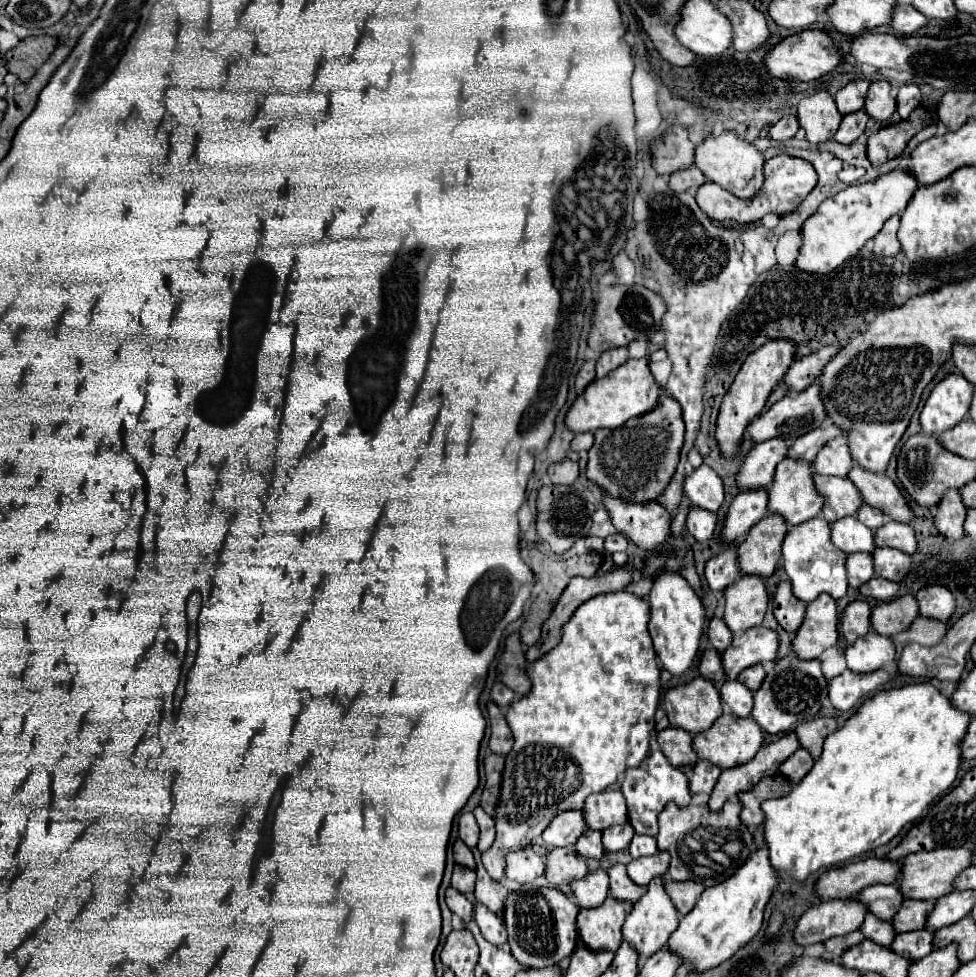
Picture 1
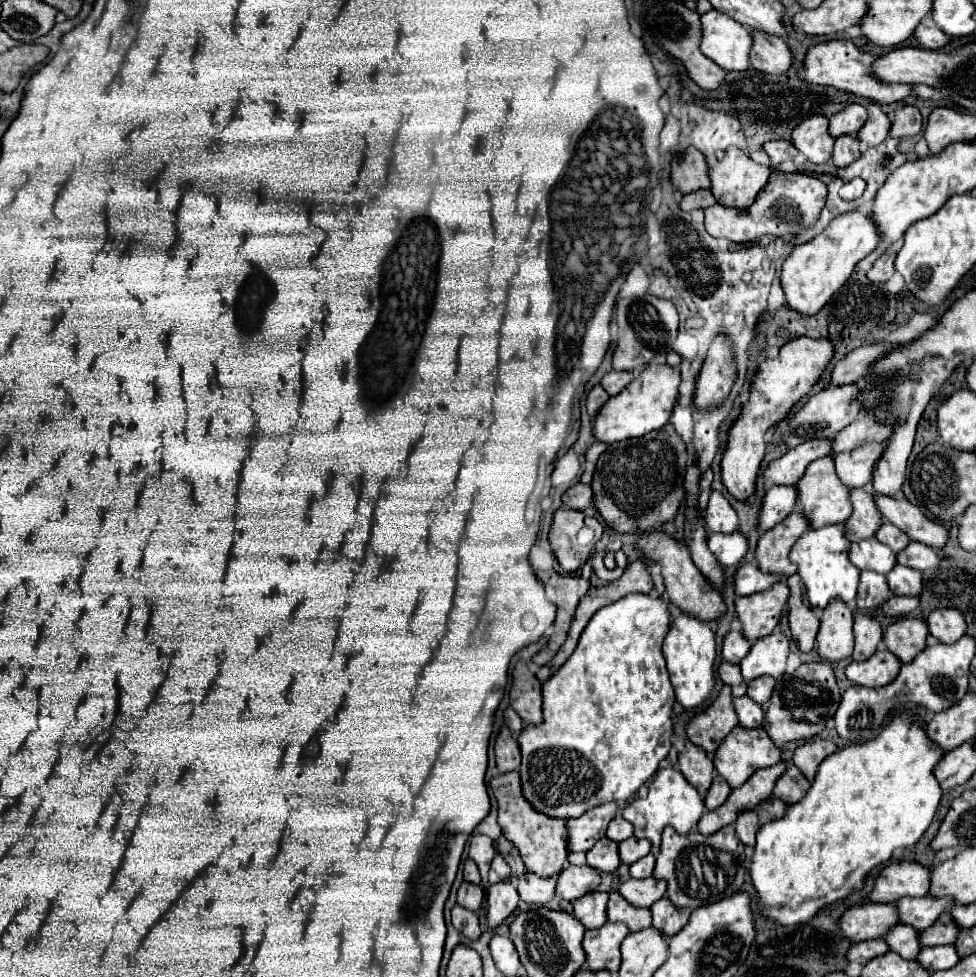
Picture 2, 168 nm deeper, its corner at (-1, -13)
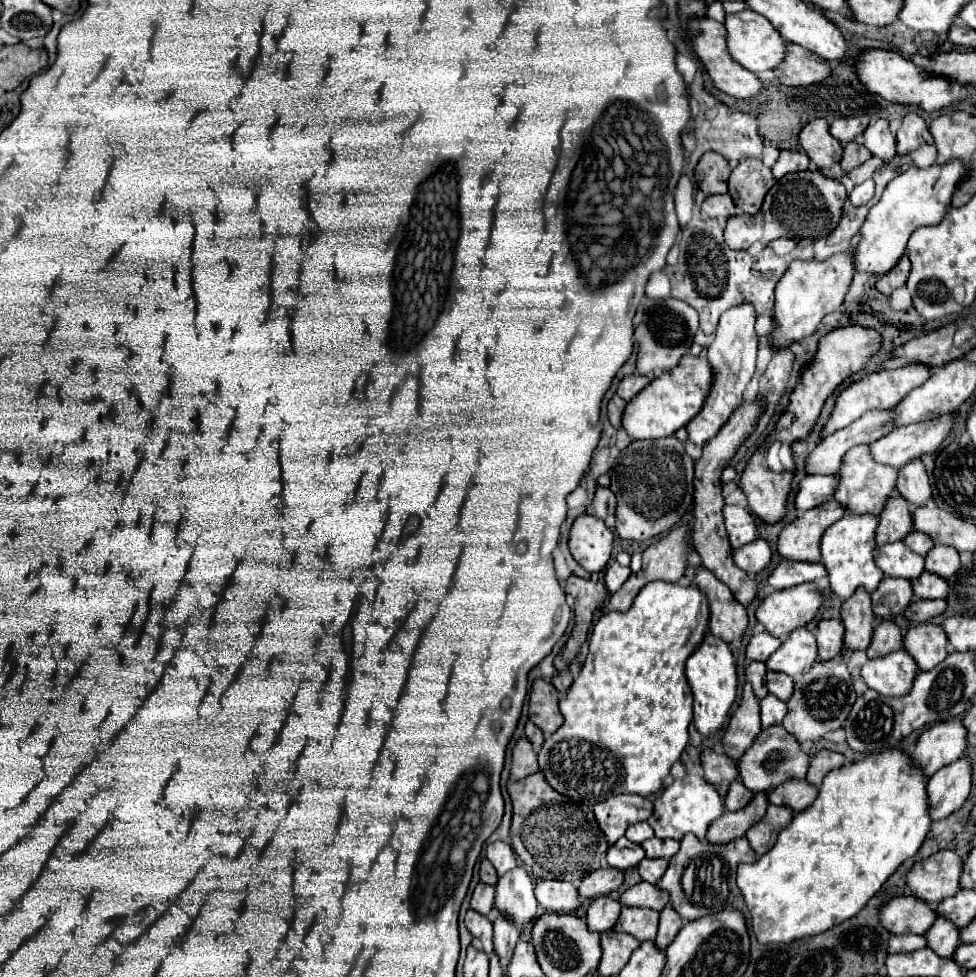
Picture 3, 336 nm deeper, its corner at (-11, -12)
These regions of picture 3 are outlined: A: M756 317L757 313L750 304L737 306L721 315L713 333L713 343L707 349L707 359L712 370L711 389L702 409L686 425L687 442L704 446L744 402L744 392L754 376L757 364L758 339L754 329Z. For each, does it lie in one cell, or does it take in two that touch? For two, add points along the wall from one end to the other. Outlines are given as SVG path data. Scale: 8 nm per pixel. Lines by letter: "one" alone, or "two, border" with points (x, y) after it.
A: one

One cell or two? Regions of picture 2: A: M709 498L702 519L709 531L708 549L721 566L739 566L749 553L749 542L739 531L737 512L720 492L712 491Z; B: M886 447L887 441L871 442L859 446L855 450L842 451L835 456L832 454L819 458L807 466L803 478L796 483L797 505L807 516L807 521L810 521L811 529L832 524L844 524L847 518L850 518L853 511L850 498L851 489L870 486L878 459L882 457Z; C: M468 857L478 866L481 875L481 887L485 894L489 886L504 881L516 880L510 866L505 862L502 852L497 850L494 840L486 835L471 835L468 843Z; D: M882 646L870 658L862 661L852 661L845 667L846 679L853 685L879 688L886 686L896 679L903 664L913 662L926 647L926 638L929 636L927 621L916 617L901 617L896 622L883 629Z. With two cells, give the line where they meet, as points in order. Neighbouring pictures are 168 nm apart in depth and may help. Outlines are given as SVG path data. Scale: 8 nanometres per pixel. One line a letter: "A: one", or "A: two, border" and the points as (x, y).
A: two, border (738, 531), (731, 533), (709, 533)
B: two, border (834, 456), (834, 467), (838, 477), (851, 488)
C: two, border (498, 850), (490, 862), (488, 871), (488, 883), (490, 885)
D: two, border (883, 647), (893, 653), (903, 663)

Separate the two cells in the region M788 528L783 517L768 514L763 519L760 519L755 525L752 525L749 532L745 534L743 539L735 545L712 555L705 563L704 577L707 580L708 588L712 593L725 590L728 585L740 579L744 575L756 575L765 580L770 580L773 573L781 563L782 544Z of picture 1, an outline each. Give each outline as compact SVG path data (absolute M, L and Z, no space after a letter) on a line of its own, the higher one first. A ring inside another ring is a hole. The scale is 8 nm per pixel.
M770 513L752 525L749 532L735 545L737 561L742 574L756 575L762 579L770 580L781 563L782 544L787 530L783 517Z
M733 546L712 555L706 561L704 570L705 580L707 580L708 588L712 593L725 590L728 585L742 577L742 571L739 569L737 561L737 552Z

